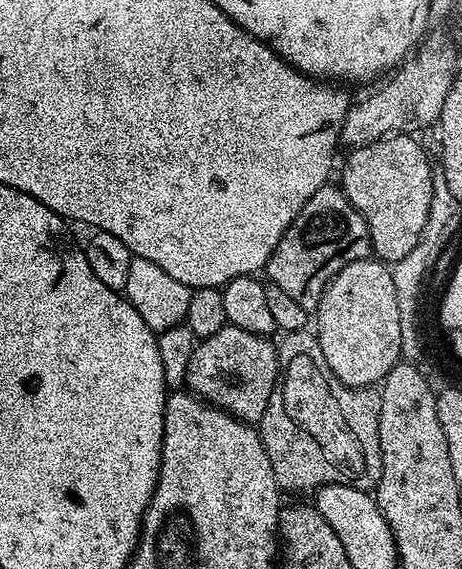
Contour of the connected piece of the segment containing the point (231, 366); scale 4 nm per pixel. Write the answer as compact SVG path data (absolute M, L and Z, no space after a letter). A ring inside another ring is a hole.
M230 324L224 325L222 331L214 331L214 335L203 338L195 346L184 377L187 388L205 402L219 407L221 411L228 413L231 417L237 417L239 421L260 422L278 380L278 349L275 344L271 345L270 342L268 337L250 331L242 331Z

